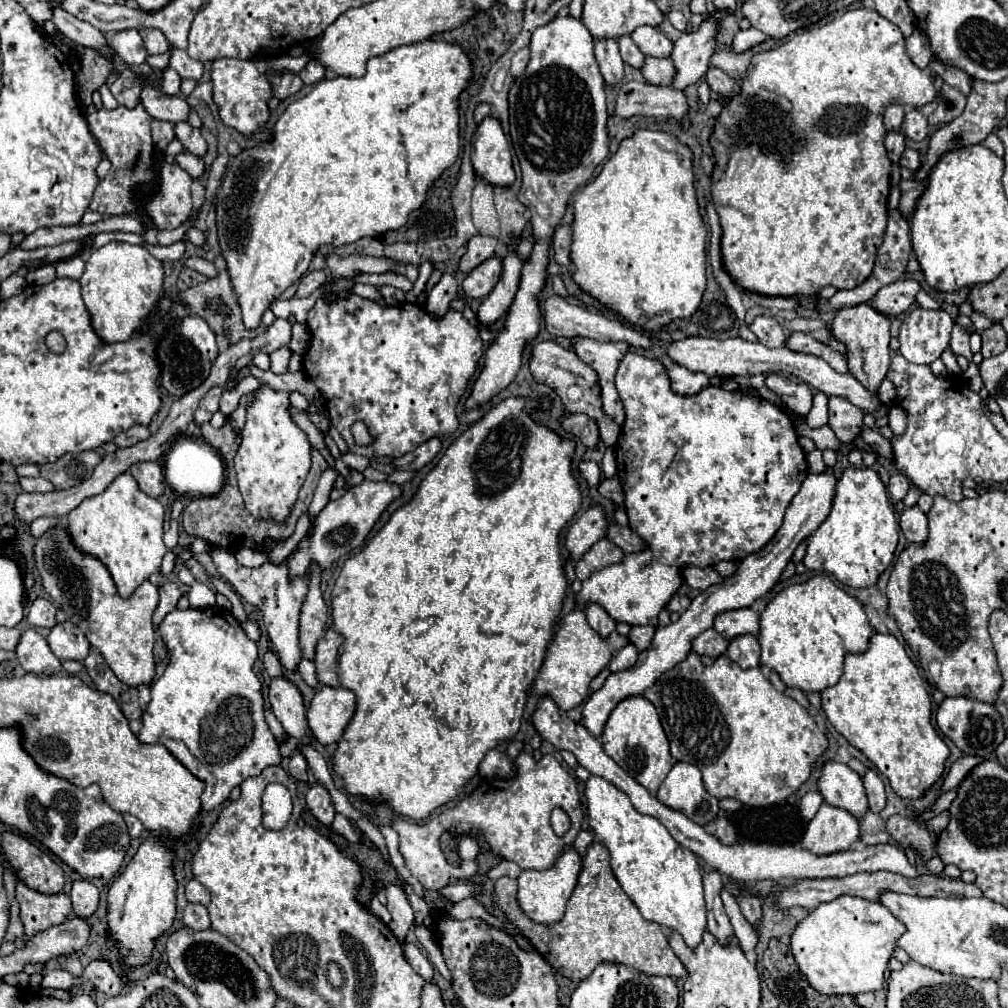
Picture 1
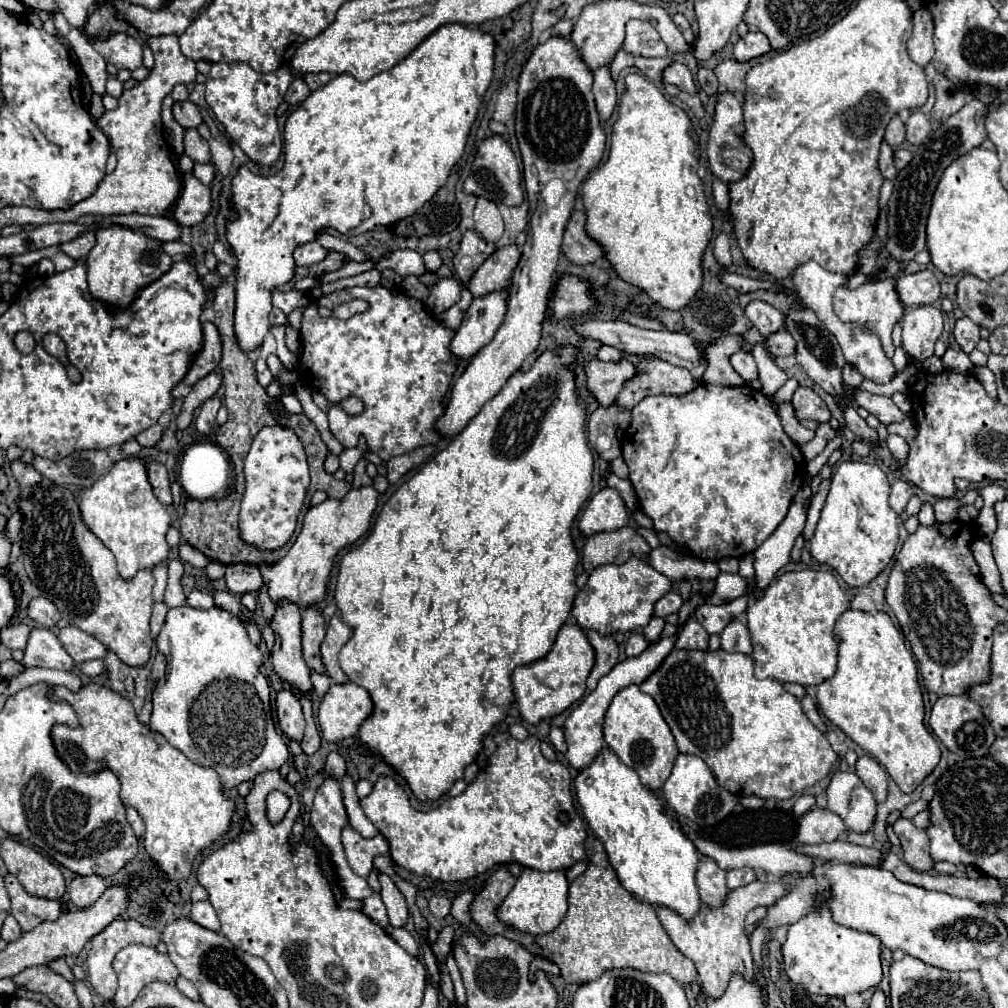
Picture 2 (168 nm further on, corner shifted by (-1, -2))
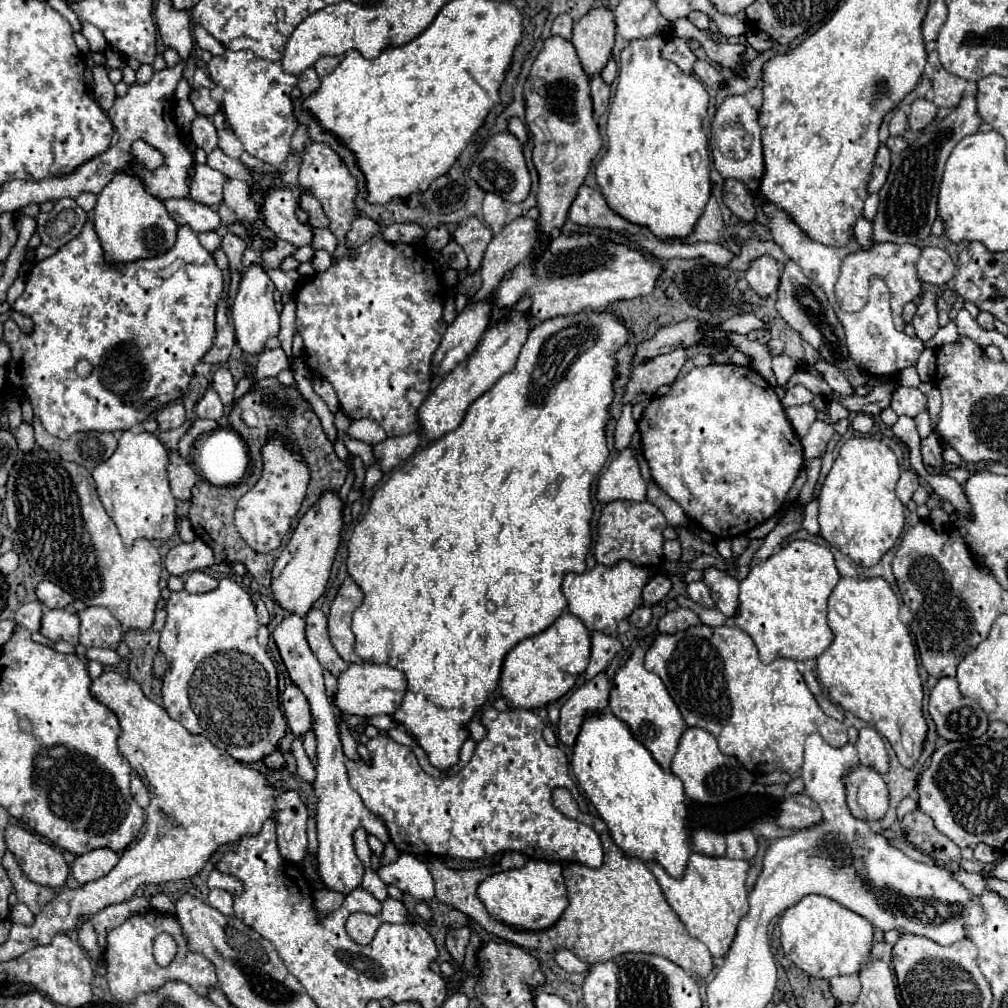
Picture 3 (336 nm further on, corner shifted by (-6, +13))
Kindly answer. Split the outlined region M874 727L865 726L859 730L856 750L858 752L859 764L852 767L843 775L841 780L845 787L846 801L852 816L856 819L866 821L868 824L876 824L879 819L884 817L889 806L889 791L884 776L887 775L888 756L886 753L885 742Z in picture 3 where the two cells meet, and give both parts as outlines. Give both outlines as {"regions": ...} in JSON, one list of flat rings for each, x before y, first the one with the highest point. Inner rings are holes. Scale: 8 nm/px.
{"regions":[[[865,726,859,730,858,741,856,742,856,750,858,752,859,764,869,769,875,769,881,776,887,775,888,756,886,753,885,742,874,727]],[[857,764,846,772,841,780,852,816,868,824,878,823,887,813,889,806,889,791,885,778,875,769]]]}

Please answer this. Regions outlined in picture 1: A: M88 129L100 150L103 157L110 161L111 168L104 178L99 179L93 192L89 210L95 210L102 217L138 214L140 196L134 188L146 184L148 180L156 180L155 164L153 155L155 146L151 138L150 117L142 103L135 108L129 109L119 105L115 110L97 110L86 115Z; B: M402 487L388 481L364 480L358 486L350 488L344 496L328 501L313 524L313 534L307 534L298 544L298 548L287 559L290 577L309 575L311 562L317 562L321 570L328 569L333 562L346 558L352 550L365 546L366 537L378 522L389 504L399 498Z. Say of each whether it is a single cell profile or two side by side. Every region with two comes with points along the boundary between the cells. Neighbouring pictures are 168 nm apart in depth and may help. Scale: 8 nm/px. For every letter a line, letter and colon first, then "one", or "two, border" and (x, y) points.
A: one
B: one

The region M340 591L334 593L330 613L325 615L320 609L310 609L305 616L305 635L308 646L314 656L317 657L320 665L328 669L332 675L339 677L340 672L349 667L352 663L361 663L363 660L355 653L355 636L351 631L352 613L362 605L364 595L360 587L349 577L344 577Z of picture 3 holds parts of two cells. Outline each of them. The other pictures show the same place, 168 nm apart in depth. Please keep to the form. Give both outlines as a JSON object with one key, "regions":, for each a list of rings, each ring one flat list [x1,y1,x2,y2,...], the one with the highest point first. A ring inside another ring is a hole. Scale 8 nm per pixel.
{"regions":[[[344,577,340,591,334,593,330,613,327,615,327,630,332,646,348,664,363,660,355,653,355,636,351,631,352,613,362,605,364,595,360,587,349,577]],[[310,609,305,616,305,635,308,646,320,665,332,675,339,677,340,672,349,667,332,646,327,630,327,615,320,609]]]}

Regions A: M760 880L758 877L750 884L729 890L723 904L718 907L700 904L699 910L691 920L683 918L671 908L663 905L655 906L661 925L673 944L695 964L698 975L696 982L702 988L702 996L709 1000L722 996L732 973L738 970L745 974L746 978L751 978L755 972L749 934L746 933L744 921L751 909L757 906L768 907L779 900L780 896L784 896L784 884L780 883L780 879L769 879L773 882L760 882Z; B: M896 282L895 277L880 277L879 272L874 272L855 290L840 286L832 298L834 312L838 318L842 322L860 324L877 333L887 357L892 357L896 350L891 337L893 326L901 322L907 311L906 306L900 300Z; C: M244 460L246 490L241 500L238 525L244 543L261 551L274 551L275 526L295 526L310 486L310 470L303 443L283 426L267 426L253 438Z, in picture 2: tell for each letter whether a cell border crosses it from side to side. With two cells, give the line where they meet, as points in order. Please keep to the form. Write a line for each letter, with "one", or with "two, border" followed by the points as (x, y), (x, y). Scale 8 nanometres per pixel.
A: one
B: one
C: one

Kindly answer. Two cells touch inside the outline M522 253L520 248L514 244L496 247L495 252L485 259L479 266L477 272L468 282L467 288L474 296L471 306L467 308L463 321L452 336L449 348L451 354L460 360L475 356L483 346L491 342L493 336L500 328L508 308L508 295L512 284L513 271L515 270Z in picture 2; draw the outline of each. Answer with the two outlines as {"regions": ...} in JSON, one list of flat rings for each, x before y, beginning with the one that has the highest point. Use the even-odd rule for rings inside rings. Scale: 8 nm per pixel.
{"regions":[[[514,244,496,247,495,252,485,259,477,272,468,282,467,288,474,298,480,298,493,292,510,289,513,271,515,270,522,253]],[[506,289,473,299,449,345,451,354,459,361,472,359,491,342,505,319,508,295,509,290]]]}

